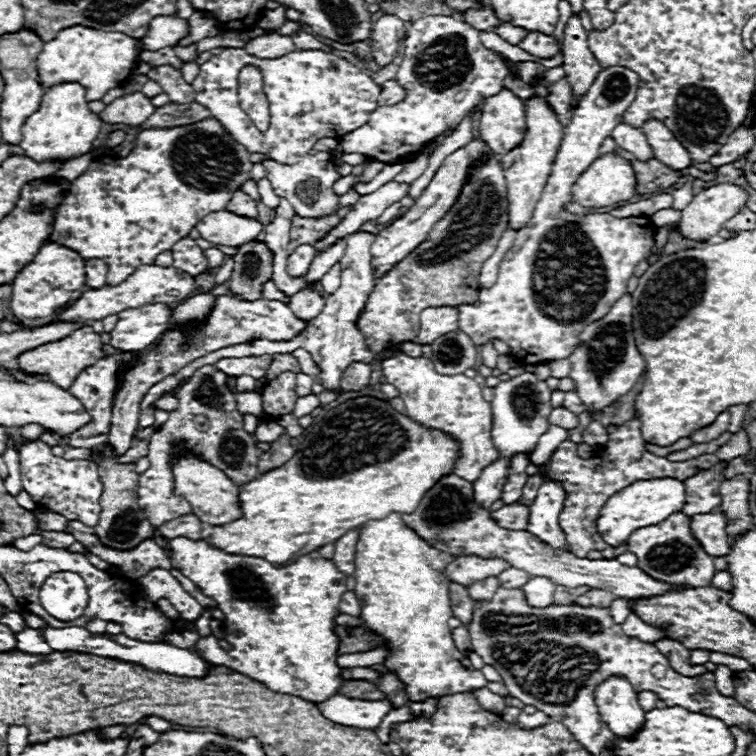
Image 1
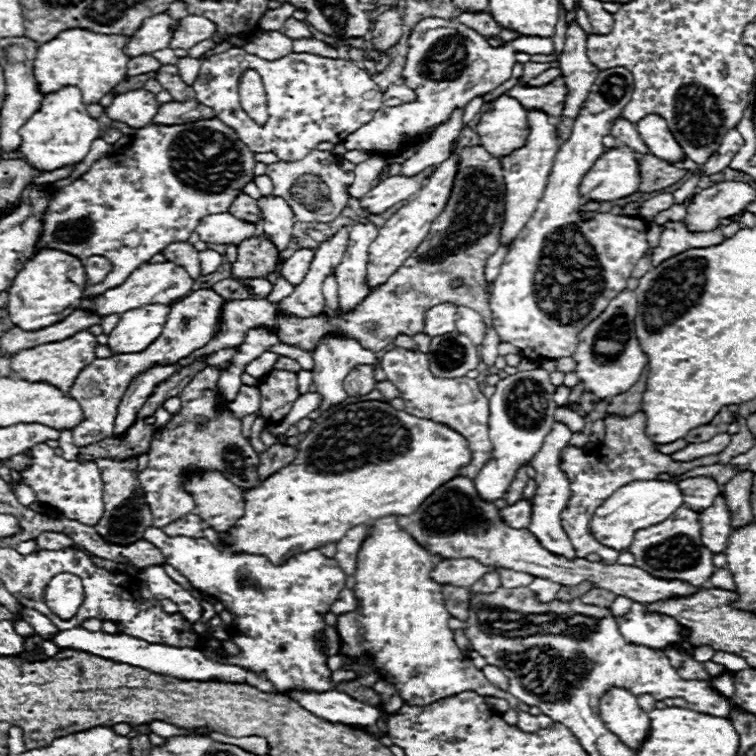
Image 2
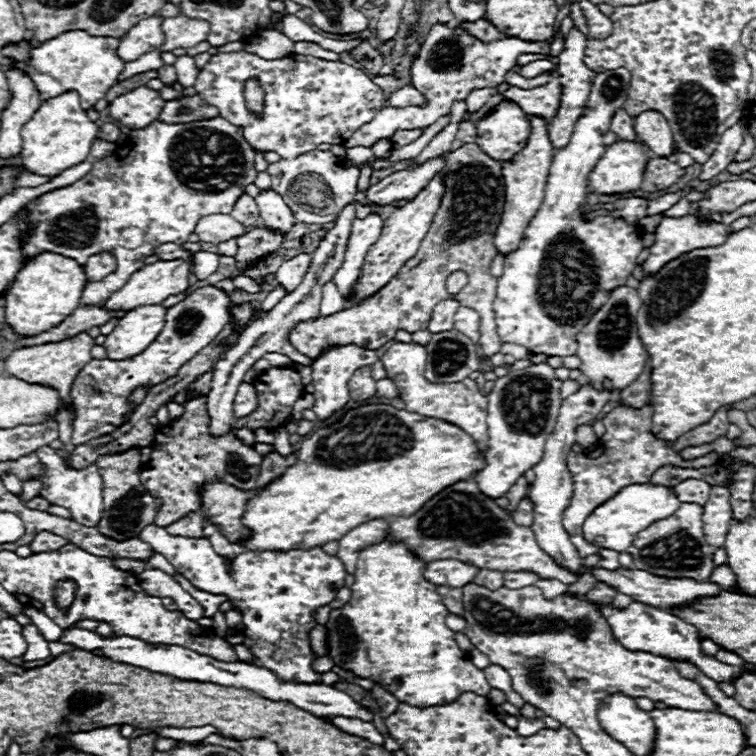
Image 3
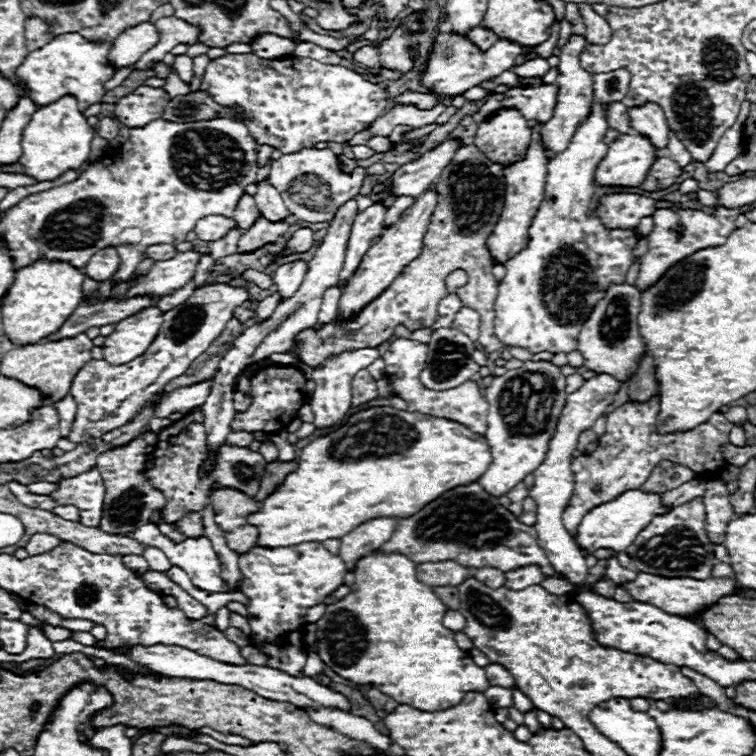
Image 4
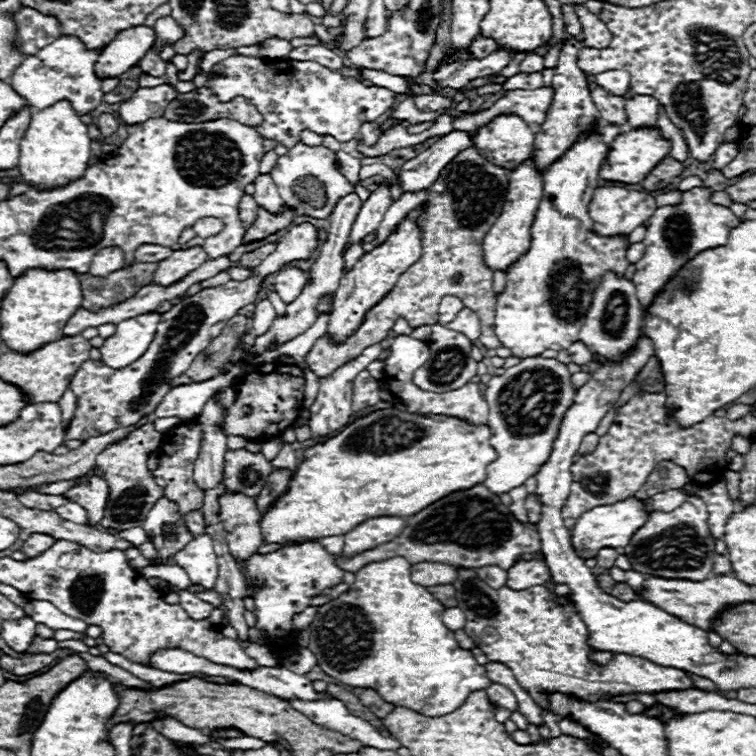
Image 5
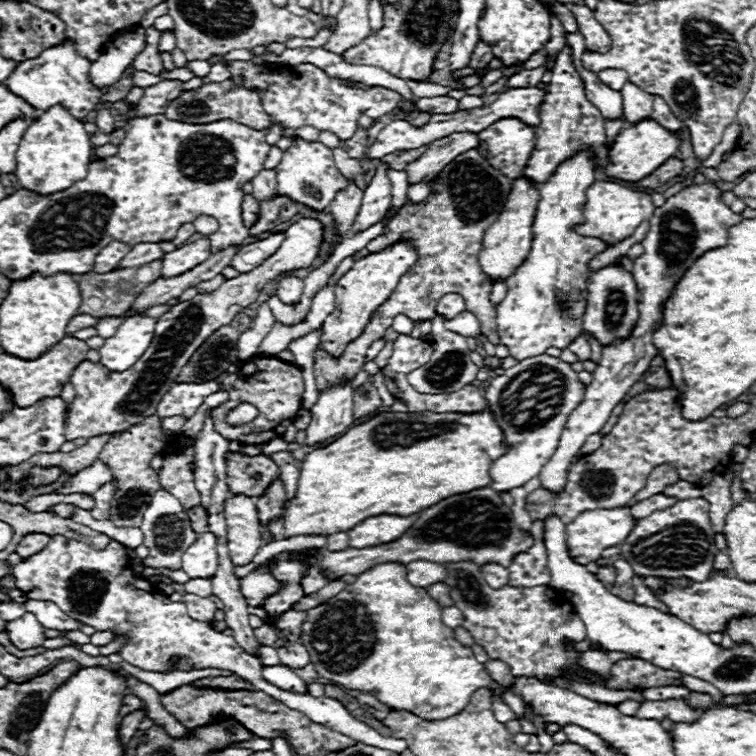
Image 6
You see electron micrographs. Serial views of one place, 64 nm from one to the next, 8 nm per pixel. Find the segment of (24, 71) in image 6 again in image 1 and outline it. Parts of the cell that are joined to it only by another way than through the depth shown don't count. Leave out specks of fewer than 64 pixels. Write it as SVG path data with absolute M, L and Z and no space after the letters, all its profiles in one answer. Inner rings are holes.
M72 26L50 42L44 42L44 48L36 60L38 78L44 88L52 88L64 82L78 82L86 88L86 100L102 100L102 96L120 86L132 72L132 64L138 56L136 38L126 36L122 32L100 32L94 28Z

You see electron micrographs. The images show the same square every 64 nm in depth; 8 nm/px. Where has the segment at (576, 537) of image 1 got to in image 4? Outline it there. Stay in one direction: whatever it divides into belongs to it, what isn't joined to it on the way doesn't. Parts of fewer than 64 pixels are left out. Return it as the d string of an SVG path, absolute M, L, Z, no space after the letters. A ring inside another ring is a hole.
M652 396L646 402L626 402L614 412L608 414L606 434L600 436L598 446L592 454L584 454L572 460L572 468L576 468L576 484L570 504L563 513L563 524L570 534L576 532L582 516L590 512L594 506L616 500L620 494L628 490L640 488L654 466L660 460L670 460L682 464L696 474L702 472L718 472L726 466L726 460L720 452L724 444L728 444L728 434L736 426L728 422L720 412L710 418L710 424L700 424L688 432L670 432L660 434L656 428L656 420L660 414L660 398ZM614 554L610 560L608 560L606 576L608 576L610 580L614 580L616 584L620 584L620 582L632 582L632 580L636 580L636 572L634 572L634 570L626 570L626 568L622 568L622 566L618 564L618 560L616 560L616 554Z

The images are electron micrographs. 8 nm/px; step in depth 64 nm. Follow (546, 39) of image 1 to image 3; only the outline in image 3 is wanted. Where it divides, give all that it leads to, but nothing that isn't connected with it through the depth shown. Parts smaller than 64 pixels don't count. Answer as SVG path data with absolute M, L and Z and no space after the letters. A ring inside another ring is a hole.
M442 24L432 26L424 42L420 44L418 56L412 64L414 88L418 92L424 92L424 96L428 96L428 104L380 110L372 122L364 124L364 128L356 130L354 136L350 136L344 142L344 148L354 148L354 146L370 148L376 140L390 138L398 128L414 130L434 124L440 116L450 112L454 100L464 100L474 88L490 88L502 84L506 72L516 66L516 58L520 54L550 54L550 46L546 42L528 44L516 38L500 38L496 42L482 44L480 40L470 36L464 28L446 28Z

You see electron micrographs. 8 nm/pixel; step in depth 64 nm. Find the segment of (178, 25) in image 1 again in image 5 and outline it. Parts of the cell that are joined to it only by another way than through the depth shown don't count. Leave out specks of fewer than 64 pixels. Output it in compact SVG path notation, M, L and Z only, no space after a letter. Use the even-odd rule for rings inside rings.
M136 26L120 32L120 36L116 36L116 40L106 44L102 54L98 56L94 66L96 76L100 80L106 80L120 76L130 66L136 66L138 60L144 56L144 52L152 48L154 38L156 34L148 26Z

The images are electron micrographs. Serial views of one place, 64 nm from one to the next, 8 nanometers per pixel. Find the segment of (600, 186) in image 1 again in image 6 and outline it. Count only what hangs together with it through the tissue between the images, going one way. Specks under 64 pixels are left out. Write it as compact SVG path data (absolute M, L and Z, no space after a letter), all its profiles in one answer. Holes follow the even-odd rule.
M646 118L640 120L628 128L624 128L612 142L610 152L608 152L608 166L606 166L606 174L612 178L620 178L620 180L628 180L628 182L638 182L644 176L652 174L660 164L664 164L664 160L672 158L680 148L680 134L674 134L670 130L666 130L664 126L660 126L656 120Z

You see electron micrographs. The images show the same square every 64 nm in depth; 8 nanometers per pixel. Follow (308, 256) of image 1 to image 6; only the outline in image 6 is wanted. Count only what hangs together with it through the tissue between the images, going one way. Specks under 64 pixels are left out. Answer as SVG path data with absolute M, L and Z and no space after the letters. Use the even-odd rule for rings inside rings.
M282 276L278 280L278 288L276 288L276 296L284 302L284 304L296 304L302 296L302 288L304 288L304 282L296 276Z

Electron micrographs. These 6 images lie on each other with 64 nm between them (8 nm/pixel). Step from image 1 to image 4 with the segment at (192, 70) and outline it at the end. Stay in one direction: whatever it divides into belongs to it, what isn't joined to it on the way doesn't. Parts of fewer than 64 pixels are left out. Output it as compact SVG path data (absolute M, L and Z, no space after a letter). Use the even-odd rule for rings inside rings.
M176 56L176 60L174 60L174 70L178 72L178 76L184 80L184 82L188 82L190 84L190 80L192 80L192 60L188 58L188 56Z

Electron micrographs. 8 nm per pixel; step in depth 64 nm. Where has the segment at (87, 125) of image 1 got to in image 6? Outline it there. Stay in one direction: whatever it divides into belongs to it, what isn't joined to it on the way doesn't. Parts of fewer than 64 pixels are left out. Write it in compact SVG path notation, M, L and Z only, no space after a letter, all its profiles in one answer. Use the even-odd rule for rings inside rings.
M54 106L38 116L36 122L28 126L20 140L16 152L16 178L24 190L36 194L54 194L70 188L74 182L82 180L92 162L92 144L84 130L84 124L66 112L62 106Z

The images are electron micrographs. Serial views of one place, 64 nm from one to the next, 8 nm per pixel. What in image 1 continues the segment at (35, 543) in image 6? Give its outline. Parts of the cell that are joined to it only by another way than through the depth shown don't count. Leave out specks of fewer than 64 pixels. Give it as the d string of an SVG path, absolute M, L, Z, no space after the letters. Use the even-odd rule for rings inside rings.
M42 532L42 544L48 544L48 548L68 548L74 542L74 536L66 532Z

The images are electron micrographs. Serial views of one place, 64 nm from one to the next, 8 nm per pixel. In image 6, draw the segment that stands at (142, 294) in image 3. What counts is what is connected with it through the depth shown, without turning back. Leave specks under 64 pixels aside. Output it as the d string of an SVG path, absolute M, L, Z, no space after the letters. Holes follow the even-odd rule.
M202 236L196 242L190 244L182 244L180 248L176 248L174 252L164 254L164 268L162 268L162 276L178 276L182 272L192 270L196 264L204 262L210 256L210 238Z

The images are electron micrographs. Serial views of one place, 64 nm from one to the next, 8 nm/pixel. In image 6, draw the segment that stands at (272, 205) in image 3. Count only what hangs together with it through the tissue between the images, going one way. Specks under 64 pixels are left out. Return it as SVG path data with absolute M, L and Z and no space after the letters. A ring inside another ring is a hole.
M272 168L258 172L256 178L252 178L252 186L254 186L252 196L256 196L256 200L266 200L276 196L276 172Z

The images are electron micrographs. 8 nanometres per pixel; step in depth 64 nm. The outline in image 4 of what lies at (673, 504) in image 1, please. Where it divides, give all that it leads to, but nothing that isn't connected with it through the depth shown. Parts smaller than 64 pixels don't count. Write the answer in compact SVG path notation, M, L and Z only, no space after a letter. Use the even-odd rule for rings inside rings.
M632 490L632 492L624 492L624 496L618 496L616 500L608 502L608 504L600 504L596 508L592 508L580 522L578 530L576 530L576 544L594 554L598 548L608 548L614 552L624 552L624 548L628 548L628 544L632 544L634 536L648 526L648 522L652 520L652 516L656 514L666 514L668 510L662 506L660 496L658 494L644 494L640 490Z

